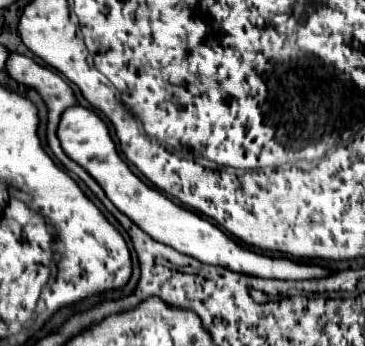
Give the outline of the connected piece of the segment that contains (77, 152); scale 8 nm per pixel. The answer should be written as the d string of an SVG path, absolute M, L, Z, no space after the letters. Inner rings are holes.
M73 106L61 116L61 124L57 130L57 136L61 140L61 146L65 154L81 164L97 182L103 186L107 198L123 212L127 214L141 230L147 230L151 238L157 242L163 242L165 246L171 246L173 250L179 250L181 254L187 254L191 258L197 258L203 264L209 266L223 266L237 274L257 276L257 278L271 278L271 280L321 280L329 278L333 270L315 266L315 264L303 264L297 260L291 260L287 256L265 256L261 252L243 248L237 244L231 236L227 236L221 228L211 224L209 220L197 216L195 212L171 202L165 194L159 190L147 186L141 182L127 166L125 160L121 160L115 142L109 136L107 124L95 114L93 110L87 110L83 106Z

